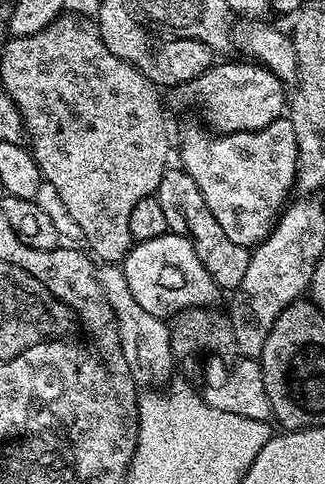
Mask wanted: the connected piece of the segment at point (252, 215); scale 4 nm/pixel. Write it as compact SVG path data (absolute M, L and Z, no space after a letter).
M283 118L255 132L215 134L202 128L182 132L182 149L177 149L180 166L200 186L208 210L232 242L253 249L269 236L295 187L298 147L292 122Z

